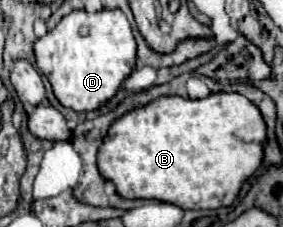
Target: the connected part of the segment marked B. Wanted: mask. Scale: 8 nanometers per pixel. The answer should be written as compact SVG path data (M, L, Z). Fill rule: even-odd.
M209 94L201 100L161 96L141 108L129 110L109 126L97 152L97 168L101 178L113 182L117 194L123 198L151 198L175 204L183 210L213 210L233 204L243 180L259 168L265 132L259 110L241 94Z

